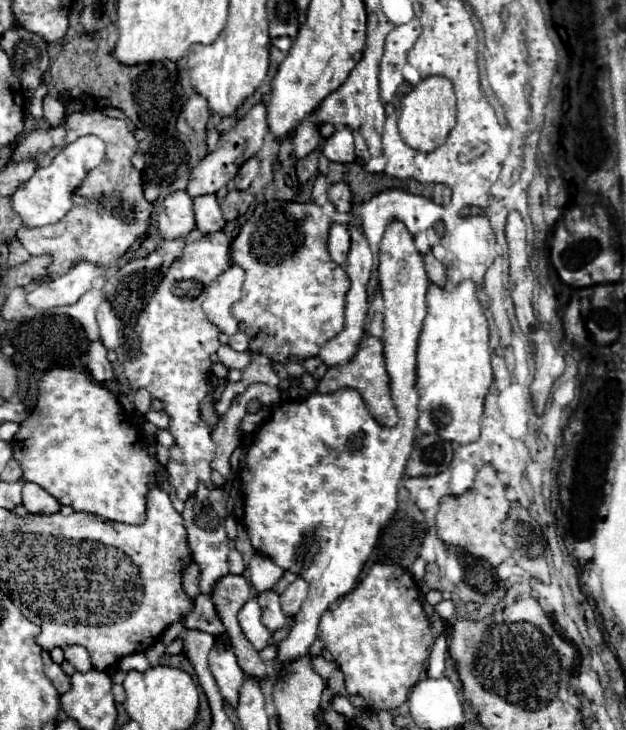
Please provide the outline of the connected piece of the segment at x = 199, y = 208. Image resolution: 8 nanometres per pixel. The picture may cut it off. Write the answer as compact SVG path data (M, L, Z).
M214 194L194 198L194 220L196 220L196 228L202 234L218 232L224 228L226 222L222 218L222 210L220 210Z

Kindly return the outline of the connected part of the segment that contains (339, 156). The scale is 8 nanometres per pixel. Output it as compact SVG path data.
M338 128L334 132L334 136L330 136L324 146L322 152L328 160L332 162L340 162L340 164L348 164L356 160L354 154L354 140L352 140L352 132L348 128Z

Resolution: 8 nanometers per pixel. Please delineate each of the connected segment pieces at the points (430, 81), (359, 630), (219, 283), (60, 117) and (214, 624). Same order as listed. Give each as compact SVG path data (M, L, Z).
M430 76L424 78L404 100L402 100L402 110L398 116L398 130L404 142L422 152L432 152L440 144L444 144L446 136L456 124L456 96L452 82L442 78L442 76Z
M374 564L368 570L368 576L364 576L360 584L346 594L346 600L340 600L336 606L324 612L318 636L322 638L326 650L330 650L334 660L340 664L346 678L346 690L350 694L364 696L374 710L396 710L408 700L410 690L424 676L428 646L432 646L434 642L430 622L420 606L418 586L414 578L402 566L394 564Z
M232 264L208 286L208 298L202 304L208 320L228 336L238 332L238 322L232 318L230 308L234 302L240 300L242 282L244 282L244 270Z
M44 96L42 104L44 104L44 118L48 120L50 126L58 126L58 124L64 122L64 118L66 118L66 108L64 108L64 104L60 104L60 102L58 102L56 98L52 98L52 96Z
M198 594L196 596L196 606L186 616L184 622L186 622L184 624L186 628L202 630L202 632L208 632L212 636L218 636L218 634L222 634L226 630L222 620L218 618L218 612L216 612L216 606L214 606L210 594Z

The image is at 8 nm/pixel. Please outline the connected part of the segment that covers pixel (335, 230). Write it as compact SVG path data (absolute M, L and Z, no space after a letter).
M332 224L330 238L328 238L328 250L336 264L346 266L346 256L350 250L350 232L344 224Z

